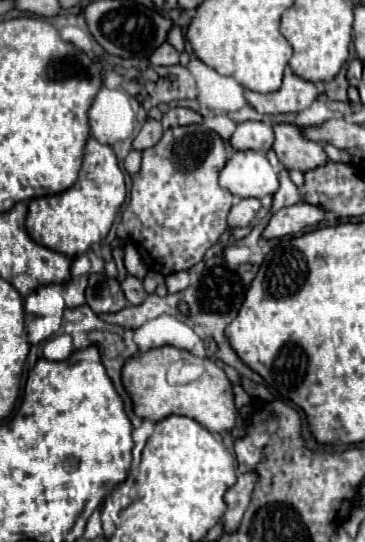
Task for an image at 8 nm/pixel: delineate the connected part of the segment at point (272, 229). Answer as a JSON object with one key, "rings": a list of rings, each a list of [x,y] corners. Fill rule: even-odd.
{"rings":[[[297,203],[291,207],[283,207],[279,213],[275,213],[263,231],[265,237],[285,237],[291,233],[299,233],[303,227],[317,225],[325,219],[325,211],[311,203]]]}

